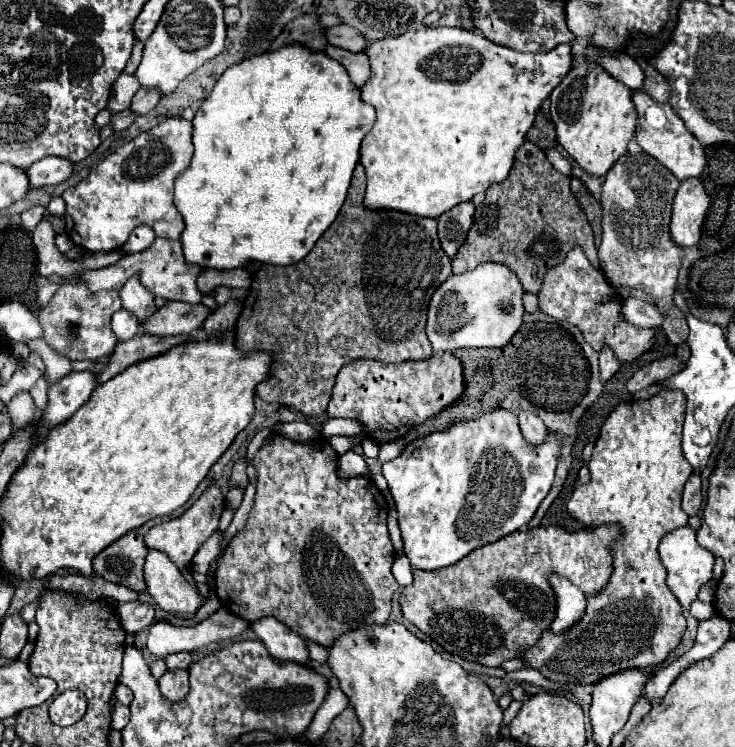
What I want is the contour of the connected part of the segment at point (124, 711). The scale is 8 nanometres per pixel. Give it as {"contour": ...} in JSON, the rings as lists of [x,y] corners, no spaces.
{"contour":[[[118,704],[112,714],[114,714],[114,730],[122,730],[122,728],[128,724],[128,718],[130,718],[130,716],[128,716],[128,708]]]}

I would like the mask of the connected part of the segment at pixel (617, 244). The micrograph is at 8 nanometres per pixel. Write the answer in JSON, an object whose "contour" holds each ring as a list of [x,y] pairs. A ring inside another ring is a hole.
{"contour":[[[646,152],[618,158],[618,162],[606,172],[602,184],[602,244],[598,258],[604,276],[612,284],[626,286],[648,294],[658,312],[664,316],[662,330],[668,340],[678,346],[688,338],[688,324],[684,312],[674,304],[674,292],[678,288],[678,272],[684,258],[684,248],[674,244],[670,234],[672,202],[680,180]],[[636,208],[636,212],[632,212]]]}

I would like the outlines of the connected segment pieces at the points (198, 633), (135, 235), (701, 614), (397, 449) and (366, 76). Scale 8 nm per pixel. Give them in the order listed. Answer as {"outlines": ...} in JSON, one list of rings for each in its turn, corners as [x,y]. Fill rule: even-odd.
{"outlines":[[[[220,608],[218,612],[212,614],[212,618],[206,618],[202,620],[200,624],[194,624],[194,626],[188,626],[188,628],[180,628],[180,626],[172,626],[168,622],[154,622],[150,626],[150,632],[148,632],[148,650],[158,656],[158,658],[166,658],[168,654],[176,654],[176,652],[188,652],[188,650],[198,650],[198,648],[204,648],[206,644],[210,642],[218,642],[218,640],[226,640],[226,638],[234,638],[238,634],[242,634],[244,630],[248,630],[248,622],[242,620],[240,616],[234,616],[232,612],[228,612],[226,608]]],[[[138,226],[132,234],[130,234],[130,238],[128,238],[128,242],[124,244],[124,252],[128,254],[128,252],[140,252],[140,250],[146,250],[152,242],[154,242],[154,238],[156,238],[156,234],[152,232],[152,228],[148,228],[148,226]]],[[[694,600],[692,604],[690,604],[690,610],[688,610],[696,620],[708,620],[708,618],[712,618],[712,614],[714,614],[714,606],[712,604],[704,604],[704,602],[700,602],[700,600]]],[[[394,440],[394,442],[384,442],[380,444],[378,460],[384,464],[384,462],[390,462],[394,460],[396,456],[400,456],[400,452],[404,450],[404,440]]],[[[364,52],[348,54],[340,62],[344,64],[344,68],[348,68],[350,80],[354,80],[354,84],[358,88],[362,88],[370,80],[370,60],[368,60],[368,56]]]]}

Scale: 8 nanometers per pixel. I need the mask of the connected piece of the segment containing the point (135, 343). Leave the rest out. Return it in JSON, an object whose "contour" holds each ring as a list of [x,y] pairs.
{"contour":[[[138,334],[128,342],[118,342],[110,360],[106,362],[104,370],[96,376],[96,384],[102,384],[122,370],[126,370],[130,364],[136,364],[140,360],[158,356],[172,346],[178,346],[186,342],[190,336],[154,336],[154,334]]]}

